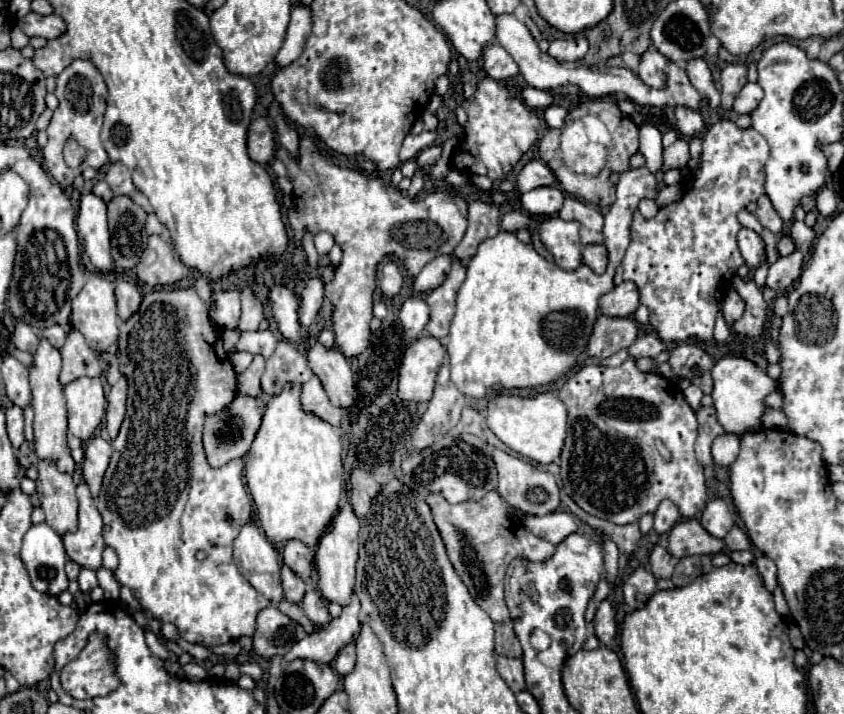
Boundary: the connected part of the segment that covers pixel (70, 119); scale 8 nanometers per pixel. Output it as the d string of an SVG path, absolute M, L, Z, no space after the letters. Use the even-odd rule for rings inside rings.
M74 60L68 68L62 70L62 74L58 76L56 82L56 92L54 92L60 100L60 106L54 110L52 122L46 128L48 134L48 144L42 150L44 156L44 166L46 170L54 176L54 180L62 186L70 186L74 182L74 178L78 174L82 174L84 168L92 166L92 168L102 168L104 164L108 164L108 154L100 142L100 130L102 130L102 118L106 112L106 84L102 74L98 72L98 68L90 62L90 60ZM74 138L82 148L86 148L88 156L84 160L84 164L80 168L68 168L64 158L62 158L62 148L64 144Z

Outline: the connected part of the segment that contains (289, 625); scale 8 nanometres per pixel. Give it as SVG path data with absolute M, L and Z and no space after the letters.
M268 606L258 614L258 628L254 634L254 652L260 656L284 656L294 642L308 636L304 628L282 614L278 608Z

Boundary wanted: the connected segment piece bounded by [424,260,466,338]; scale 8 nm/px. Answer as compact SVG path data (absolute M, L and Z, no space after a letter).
M452 260L450 274L446 276L444 284L440 284L436 290L428 292L424 302L430 308L430 322L428 322L428 332L434 338L442 338L448 334L448 324L454 316L454 304L456 304L456 292L466 276L466 266L458 260Z

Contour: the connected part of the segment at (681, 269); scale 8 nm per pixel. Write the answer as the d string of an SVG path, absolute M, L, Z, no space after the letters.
M720 120L708 128L702 142L700 164L694 178L684 182L684 194L678 202L664 206L656 212L654 218L646 220L636 210L634 220L630 226L630 246L626 256L616 270L614 282L620 284L624 280L636 282L640 290L640 300L650 312L650 324L664 340L664 344L696 338L696 340L710 340L714 332L716 312L720 308L722 296L728 290L736 270L744 264L742 254L736 244L736 234L742 228L736 214L748 204L756 202L764 194L764 164L768 160L768 144L766 140L754 132L752 128L740 130L730 120Z

